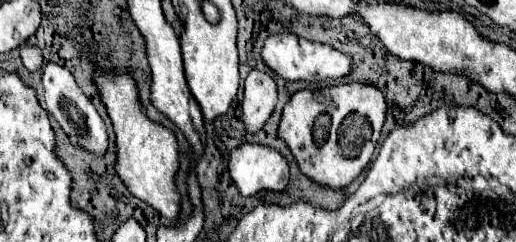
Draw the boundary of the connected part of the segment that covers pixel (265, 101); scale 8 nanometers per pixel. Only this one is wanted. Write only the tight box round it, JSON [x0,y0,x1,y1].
[242,69,276,133]

